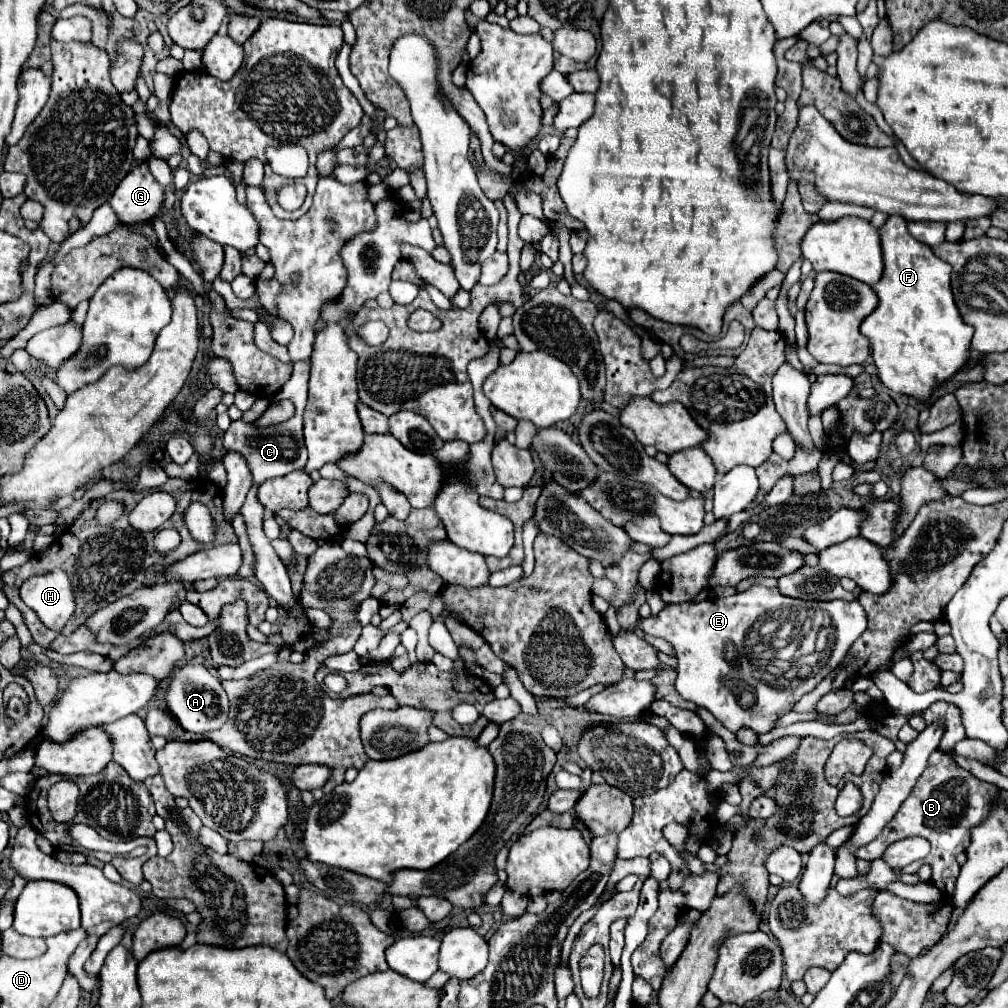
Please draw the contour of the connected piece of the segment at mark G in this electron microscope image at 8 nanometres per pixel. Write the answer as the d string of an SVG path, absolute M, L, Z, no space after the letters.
M147 165L131 169L111 195L111 207L125 225L143 223L157 217L165 201L165 187L149 173Z

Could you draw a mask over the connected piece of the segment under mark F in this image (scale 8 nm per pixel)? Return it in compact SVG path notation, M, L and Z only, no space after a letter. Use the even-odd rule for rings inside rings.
M897 215L889 217L879 233L885 261L883 277L879 283L873 285L873 291L879 295L879 307L861 323L861 333L871 343L871 353L881 383L893 393L901 393L917 399L919 403L927 403L937 387L941 387L959 369L967 365L971 355L969 349L973 329L961 319L959 309L955 307L949 285L949 273L951 273L949 263L937 259L927 245L921 245L917 239L913 239L907 231L905 219L897 219Z

